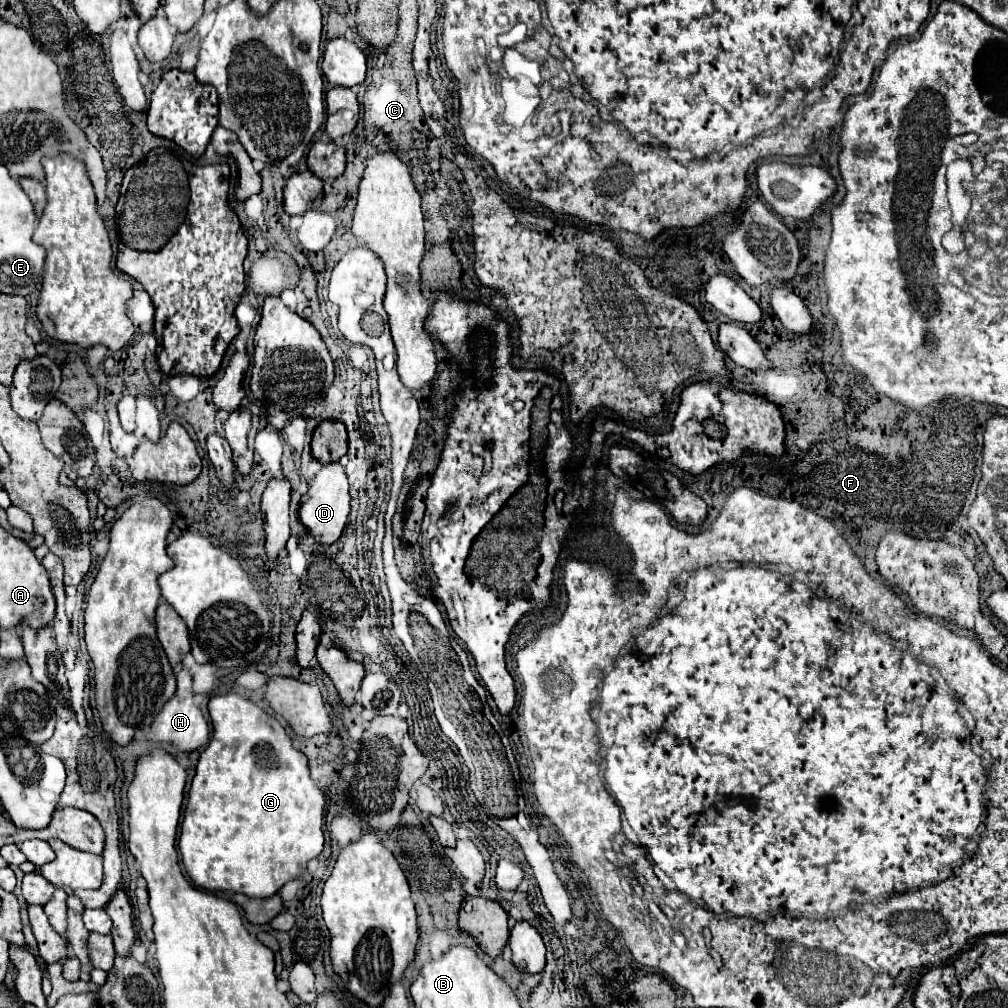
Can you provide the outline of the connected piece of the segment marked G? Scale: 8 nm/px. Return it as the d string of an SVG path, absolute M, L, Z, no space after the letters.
M227 693L209 701L213 737L201 751L181 823L181 861L197 887L209 891L237 891L247 897L271 897L287 881L299 877L309 859L323 851L325 795L311 781L307 757L293 749L285 727L249 699Z

